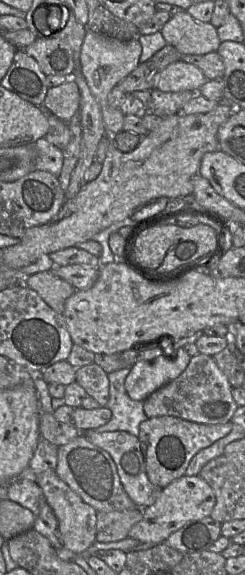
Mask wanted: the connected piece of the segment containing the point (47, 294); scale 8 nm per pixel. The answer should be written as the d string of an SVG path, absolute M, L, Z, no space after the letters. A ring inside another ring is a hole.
M50 270L28 276L24 284L36 291L53 310L62 315L65 301L76 291L71 284Z

